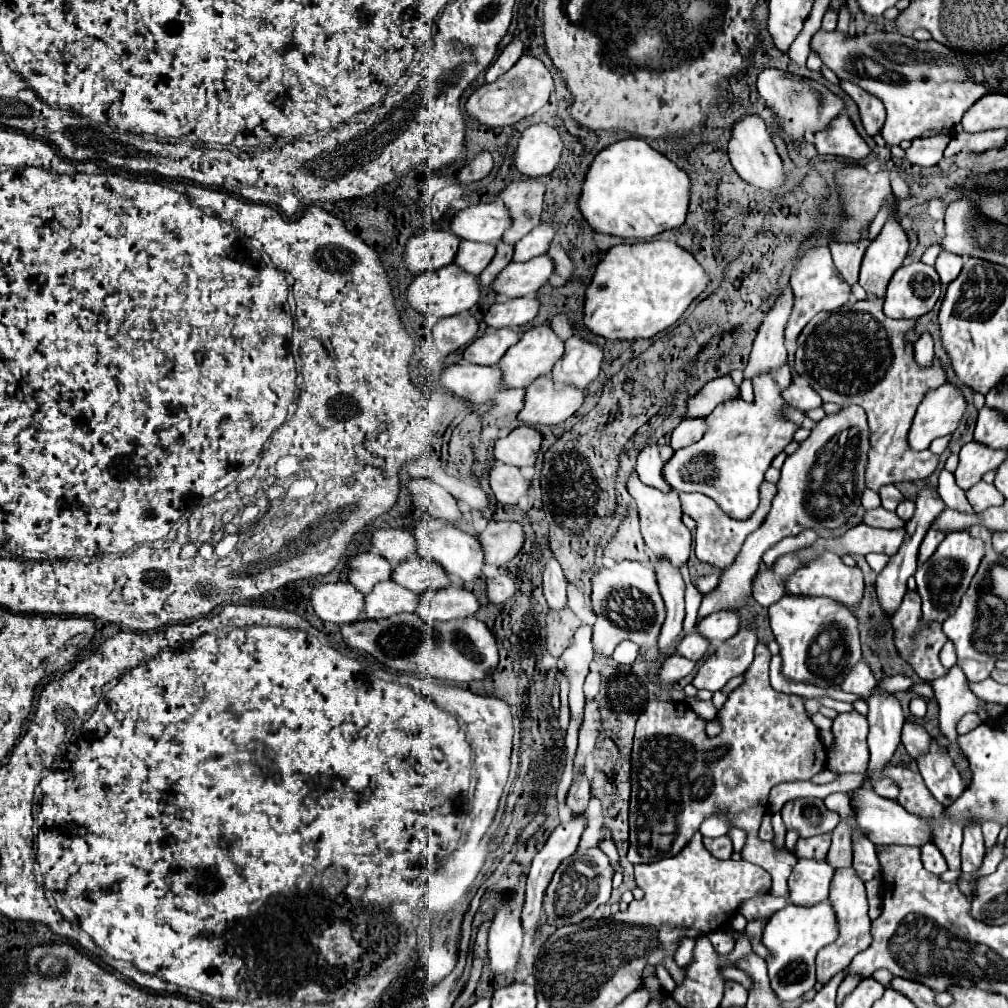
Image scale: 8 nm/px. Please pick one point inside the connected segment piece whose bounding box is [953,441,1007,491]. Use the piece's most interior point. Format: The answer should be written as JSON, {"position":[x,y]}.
{"position":[974,460]}

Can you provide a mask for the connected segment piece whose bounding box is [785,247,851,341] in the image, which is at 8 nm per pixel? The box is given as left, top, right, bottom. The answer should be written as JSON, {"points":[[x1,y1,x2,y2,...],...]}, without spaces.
{"points":[[815,247,815,249,807,249,795,263,793,275,791,275,791,285,793,285,793,295,795,295,795,303,793,303,793,311,791,317,787,321,785,327,785,339,787,341,795,341,801,333,801,329,821,311,833,311,841,305,845,305,851,297,851,289,849,285,843,281,843,277,837,273,831,253,827,247]]}

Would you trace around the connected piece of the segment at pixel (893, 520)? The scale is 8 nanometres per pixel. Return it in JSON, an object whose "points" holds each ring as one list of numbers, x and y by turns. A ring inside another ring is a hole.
{"points":[[883,507,875,509,875,511,867,511,863,517,863,523,871,525,871,527,883,527,883,529,897,529,897,527,905,527,905,521,901,517,897,517,897,513,885,511]]}

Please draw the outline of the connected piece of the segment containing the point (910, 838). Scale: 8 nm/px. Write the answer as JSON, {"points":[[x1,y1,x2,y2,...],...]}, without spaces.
{"points":[[873,789,871,793,861,793,861,797,857,797,857,825,861,829,869,829,869,839,875,845,919,845,921,847,933,841,931,821,907,813,905,807,901,807,897,801,879,797]]}

